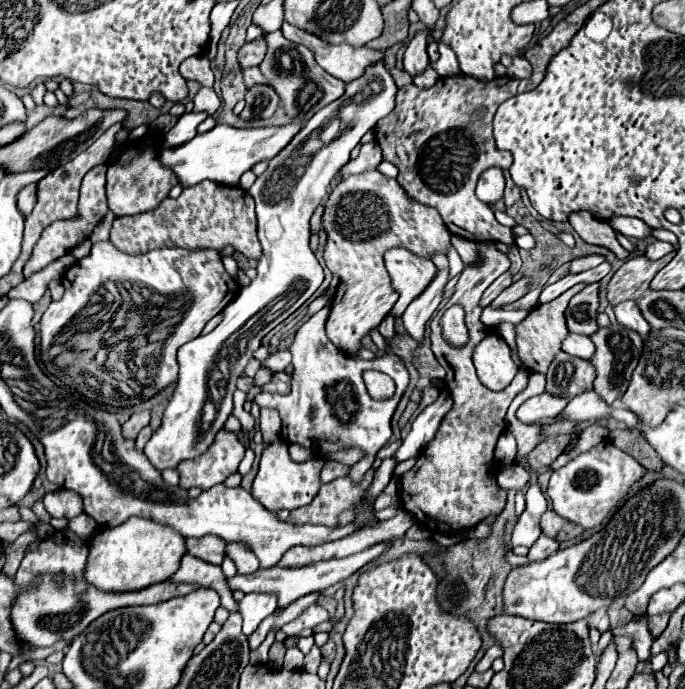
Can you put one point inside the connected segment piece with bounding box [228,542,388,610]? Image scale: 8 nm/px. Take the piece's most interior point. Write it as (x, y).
(289, 584)

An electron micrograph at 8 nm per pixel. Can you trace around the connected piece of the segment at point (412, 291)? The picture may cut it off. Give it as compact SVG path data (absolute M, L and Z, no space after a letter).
M392 248L384 256L386 268L392 278L392 288L400 294L392 316L402 316L402 312L408 308L408 304L430 284L430 280L436 276L436 266L432 260L414 256L414 252L406 248Z

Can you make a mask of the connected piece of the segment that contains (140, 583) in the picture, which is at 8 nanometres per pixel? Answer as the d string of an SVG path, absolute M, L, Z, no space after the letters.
M130 518L128 522L116 528L100 530L92 538L86 566L86 580L100 590L112 592L140 590L170 578L178 570L184 554L186 554L186 538L174 532L170 526L158 524L154 520Z

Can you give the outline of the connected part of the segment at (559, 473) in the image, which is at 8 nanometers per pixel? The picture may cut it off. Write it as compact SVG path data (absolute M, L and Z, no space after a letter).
M600 442L598 446L590 448L584 454L578 454L574 460L570 460L566 466L552 472L546 496L552 502L552 510L582 526L582 528L594 528L604 526L610 516L620 506L620 500L626 496L630 486L646 472L630 454L618 450L612 442Z

